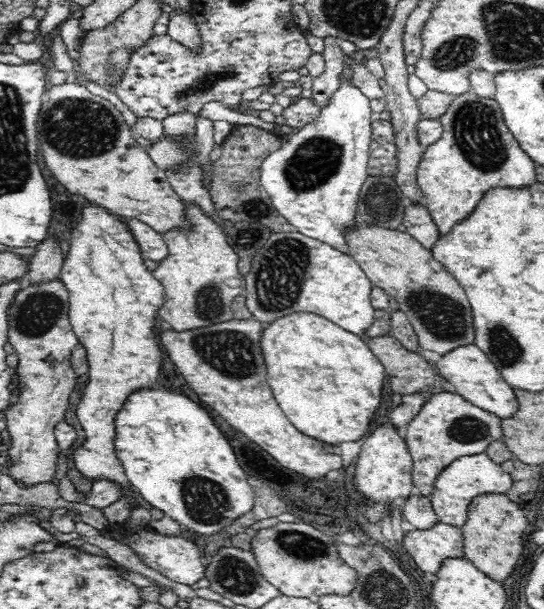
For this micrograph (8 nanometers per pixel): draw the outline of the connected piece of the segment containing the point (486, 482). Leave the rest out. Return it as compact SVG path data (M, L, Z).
M486 452L476 455L465 455L455 459L443 469L434 482L434 489L429 495L438 522L462 527L467 520L467 509L472 499L480 494L509 492L513 479L504 468L495 463Z

